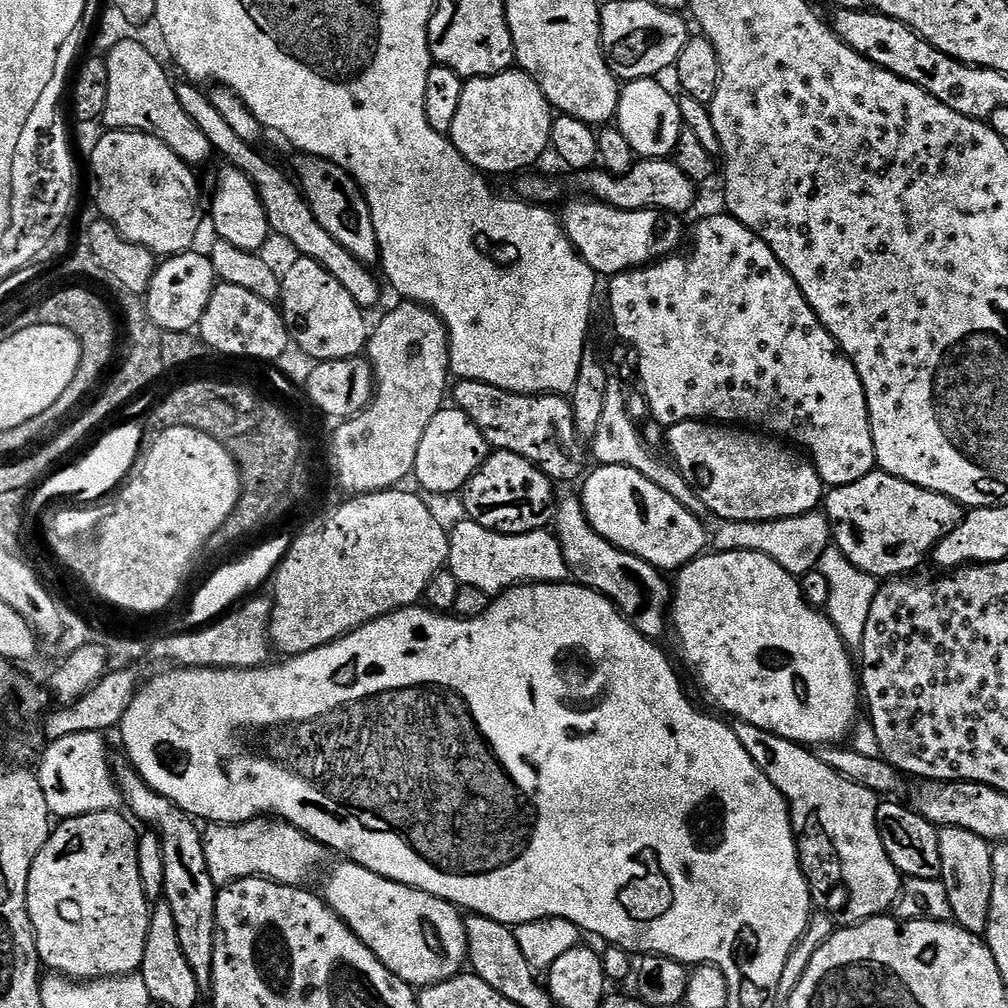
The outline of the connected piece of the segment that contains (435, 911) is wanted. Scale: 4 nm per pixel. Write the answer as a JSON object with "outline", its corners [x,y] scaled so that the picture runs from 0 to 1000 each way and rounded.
{"outline":[[[337,855],[333,862],[325,869],[325,878],[319,882],[319,888],[325,894],[325,898],[330,901],[334,907],[343,915],[345,922],[351,926],[368,944],[370,944],[376,952],[384,958],[393,968],[397,968],[404,976],[412,978],[414,981],[420,982],[427,976],[434,976],[435,974],[442,974],[448,968],[457,967],[458,961],[461,959],[464,951],[464,932],[462,931],[462,923],[460,922],[460,909],[457,902],[453,901],[451,897],[446,897],[444,894],[423,887],[417,881],[408,881],[402,877],[396,877],[390,873],[385,873],[381,869],[371,867],[367,863],[363,863],[358,857],[351,857],[348,855]]]}

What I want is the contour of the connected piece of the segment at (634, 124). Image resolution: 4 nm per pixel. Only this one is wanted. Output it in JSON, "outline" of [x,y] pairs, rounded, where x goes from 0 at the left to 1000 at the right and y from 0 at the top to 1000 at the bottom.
{"outline":[[[650,76],[624,80],[616,88],[609,117],[611,126],[620,134],[632,156],[638,158],[664,156],[679,128],[672,96],[655,85]]]}

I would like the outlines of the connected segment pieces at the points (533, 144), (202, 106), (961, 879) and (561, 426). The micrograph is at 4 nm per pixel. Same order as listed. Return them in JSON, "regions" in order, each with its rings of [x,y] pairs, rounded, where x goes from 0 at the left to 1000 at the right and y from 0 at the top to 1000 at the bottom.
{"regions":[[[[505,69],[493,75],[474,75],[460,84],[446,138],[475,171],[489,176],[503,171],[516,173],[534,162],[540,150],[545,150],[549,118],[550,108],[542,93],[538,93],[534,81],[523,71]]],[[[190,81],[182,82],[174,84],[177,101],[181,101],[181,109],[185,109],[185,113],[188,113],[192,125],[196,125],[196,129],[200,129],[200,133],[204,133],[204,137],[208,137],[208,145],[211,149],[217,154],[219,151],[226,158],[225,162],[229,166],[240,168],[252,181],[266,213],[267,227],[271,231],[279,230],[298,249],[295,251],[301,257],[315,260],[323,268],[327,268],[327,272],[331,272],[331,276],[335,276],[336,282],[349,293],[351,300],[355,300],[357,306],[368,308],[377,298],[378,275],[376,273],[373,275],[369,271],[372,269],[366,263],[351,256],[351,252],[347,252],[347,248],[343,248],[343,244],[339,244],[339,240],[335,240],[335,236],[327,236],[327,228],[321,227],[319,220],[315,220],[312,216],[312,208],[306,203],[306,198],[299,190],[297,182],[287,172],[286,176],[272,160],[265,159],[257,151],[259,149],[257,146],[240,141],[240,137],[236,137],[236,132],[220,118],[220,113],[216,113],[216,109],[212,109],[206,91],[198,88],[201,86]]],[[[953,821],[932,822],[931,844],[935,846],[935,867],[933,872],[942,887],[944,913],[960,925],[975,927],[978,911],[982,911],[982,883],[986,880],[985,838],[970,827]]],[[[453,376],[446,397],[467,415],[474,427],[478,427],[489,445],[509,448],[533,460],[549,478],[576,475],[580,467],[581,440],[573,431],[573,423],[569,423],[566,396],[556,391],[517,393],[515,389],[498,387],[482,379]]]]}

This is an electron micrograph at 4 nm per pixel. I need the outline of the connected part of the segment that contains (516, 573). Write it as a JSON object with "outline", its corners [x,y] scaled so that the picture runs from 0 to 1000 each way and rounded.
{"outline":[[[458,514],[445,527],[443,563],[456,579],[471,581],[485,591],[519,578],[561,578],[566,567],[562,562],[556,536],[543,525],[500,531],[482,526],[469,516]]]}

